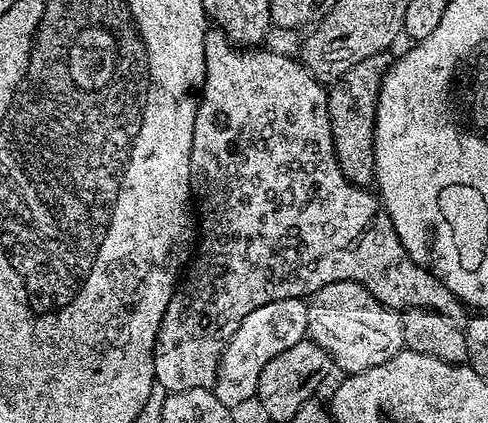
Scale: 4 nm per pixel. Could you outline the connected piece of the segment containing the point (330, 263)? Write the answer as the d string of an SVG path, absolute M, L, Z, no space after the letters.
M208 29L203 32L204 45L204 69L203 81L201 90L197 95L195 105L195 120L193 121L193 145L191 146L191 198L193 200L193 211L197 216L197 246L194 248L193 254L190 256L189 262L186 264L185 270L182 272L181 278L176 286L174 293L171 294L169 305L165 309L165 315L161 317L161 325L157 333L157 341L155 342L155 381L158 386L162 387L164 392L180 391L181 389L201 389L202 387L211 389L215 385L215 374L219 368L219 359L223 356L225 345L233 337L233 333L237 333L237 325L241 325L241 321L249 314L253 313L253 309L261 309L261 305L269 305L269 301L281 301L282 299L303 299L315 294L317 289L321 289L330 283L337 281L353 281L359 283L373 297L377 297L377 301L384 303L386 307L392 309L406 309L408 307L420 307L421 309L429 309L441 313L441 317L447 317L449 321L457 324L462 324L465 319L465 304L459 300L453 293L449 293L449 289L445 289L445 285L441 285L441 281L433 273L429 273L421 265L417 265L408 255L407 250L397 237L395 230L391 225L391 219L388 218L387 212L383 210L378 198L374 194L370 195L370 190L367 187L359 187L356 183L351 183L345 177L345 173L341 173L339 162L335 156L335 146L333 145L333 137L329 129L329 115L327 113L327 91L324 84L313 78L304 68L298 58L287 55L282 55L279 51L263 51L264 49L240 49L229 42L218 29Z

